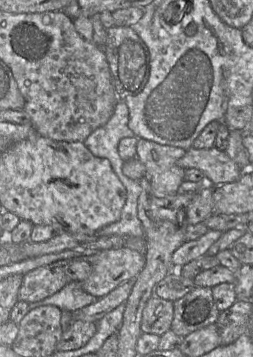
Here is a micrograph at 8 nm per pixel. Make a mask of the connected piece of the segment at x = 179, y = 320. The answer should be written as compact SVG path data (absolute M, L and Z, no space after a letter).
M196 286L173 302L174 316L171 329L181 337L217 322L218 310L212 288Z

